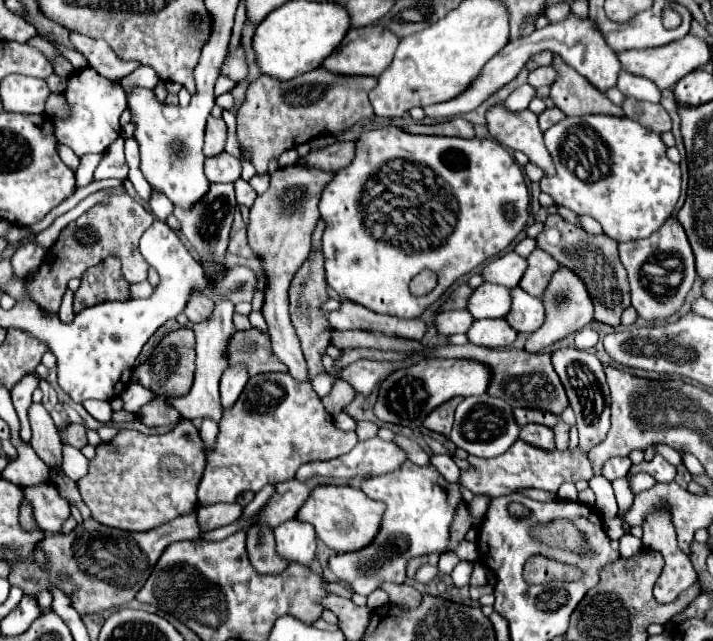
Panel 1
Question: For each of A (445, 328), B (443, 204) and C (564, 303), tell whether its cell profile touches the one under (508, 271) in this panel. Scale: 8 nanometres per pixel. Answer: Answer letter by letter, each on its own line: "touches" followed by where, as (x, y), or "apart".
A: apart
B: touches (493, 257)
C: apart

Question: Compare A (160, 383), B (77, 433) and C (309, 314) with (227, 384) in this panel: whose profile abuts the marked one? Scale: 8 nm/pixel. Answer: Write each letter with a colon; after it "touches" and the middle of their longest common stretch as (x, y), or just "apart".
A: apart
B: apart
C: apart

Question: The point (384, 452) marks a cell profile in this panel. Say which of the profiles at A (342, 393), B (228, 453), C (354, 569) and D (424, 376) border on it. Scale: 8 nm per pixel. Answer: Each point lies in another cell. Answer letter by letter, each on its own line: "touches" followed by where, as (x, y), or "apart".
A: apart
B: touches (326, 459)
C: touches (390, 471)
D: apart

